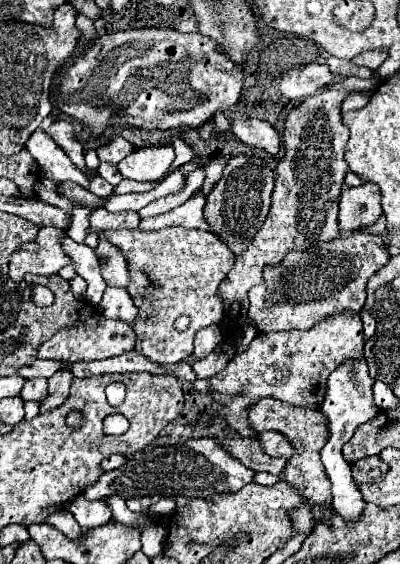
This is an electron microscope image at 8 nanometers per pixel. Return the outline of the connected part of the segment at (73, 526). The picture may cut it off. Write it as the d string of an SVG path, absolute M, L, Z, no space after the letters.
M56 511L56 515L50 515L50 519L46 519L48 523L52 523L54 527L58 527L64 535L68 535L70 539L78 539L82 537L82 527L76 523L76 519L72 517L70 511Z

